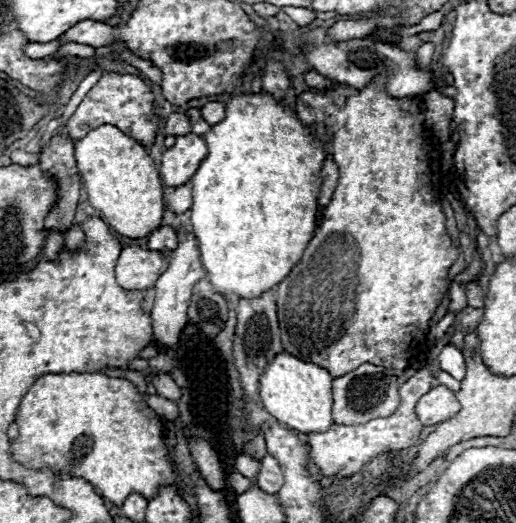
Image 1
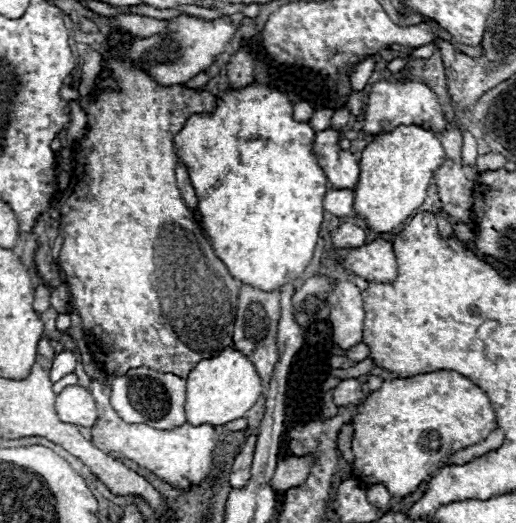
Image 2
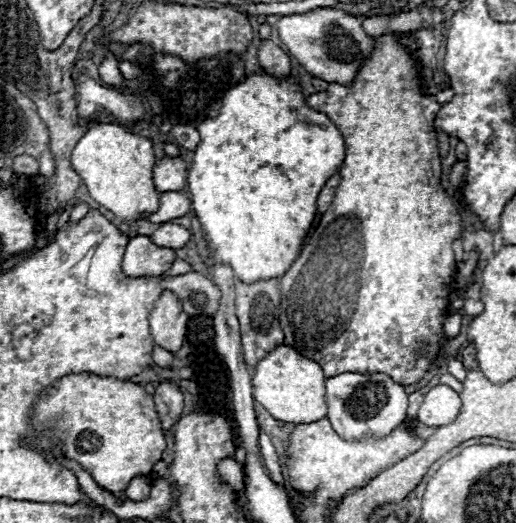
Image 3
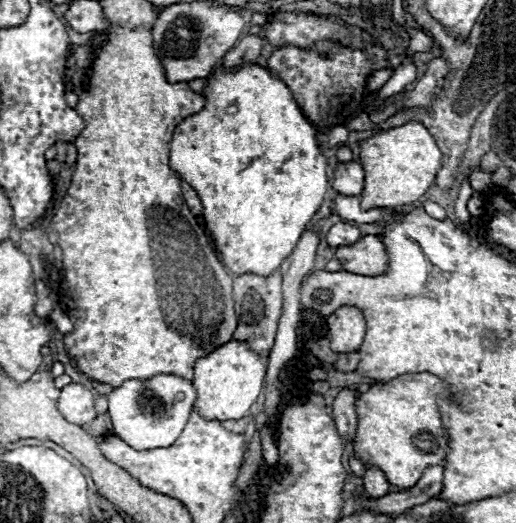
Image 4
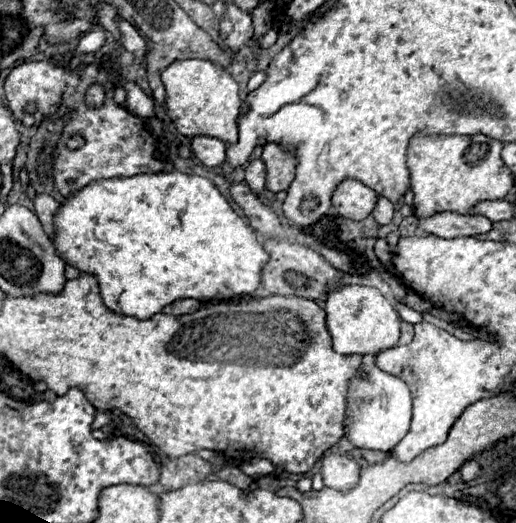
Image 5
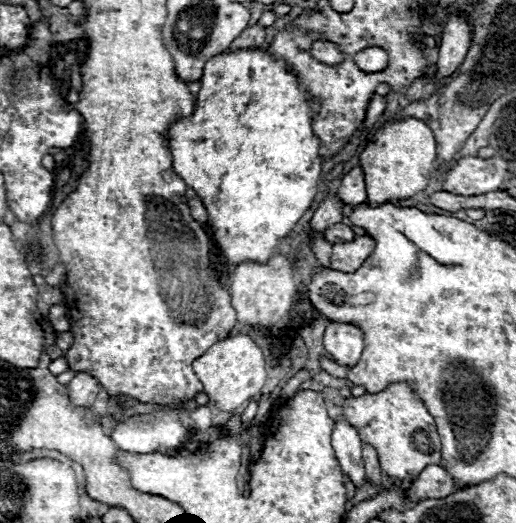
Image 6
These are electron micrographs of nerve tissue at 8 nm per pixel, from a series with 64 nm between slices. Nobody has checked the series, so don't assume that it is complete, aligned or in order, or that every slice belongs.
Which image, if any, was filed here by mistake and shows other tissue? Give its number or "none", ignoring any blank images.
none

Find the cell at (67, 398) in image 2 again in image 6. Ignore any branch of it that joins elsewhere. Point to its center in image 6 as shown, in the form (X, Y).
(84, 390)

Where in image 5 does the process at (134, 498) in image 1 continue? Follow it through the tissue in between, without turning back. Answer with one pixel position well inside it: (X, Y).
(502, 209)

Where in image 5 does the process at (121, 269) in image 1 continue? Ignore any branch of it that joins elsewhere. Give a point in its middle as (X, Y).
(282, 166)

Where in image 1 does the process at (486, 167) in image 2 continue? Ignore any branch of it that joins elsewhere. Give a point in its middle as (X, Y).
(19, 157)

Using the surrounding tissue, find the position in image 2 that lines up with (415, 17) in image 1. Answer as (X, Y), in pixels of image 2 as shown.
(100, 17)

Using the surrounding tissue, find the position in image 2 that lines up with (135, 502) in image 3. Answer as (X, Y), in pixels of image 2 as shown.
(380, 502)

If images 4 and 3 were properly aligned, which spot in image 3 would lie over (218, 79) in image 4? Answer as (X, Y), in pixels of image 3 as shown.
(297, 79)

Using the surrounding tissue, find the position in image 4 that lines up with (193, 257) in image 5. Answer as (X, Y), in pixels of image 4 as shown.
(244, 198)

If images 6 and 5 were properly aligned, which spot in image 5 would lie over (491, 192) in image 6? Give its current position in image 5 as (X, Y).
(256, 18)

